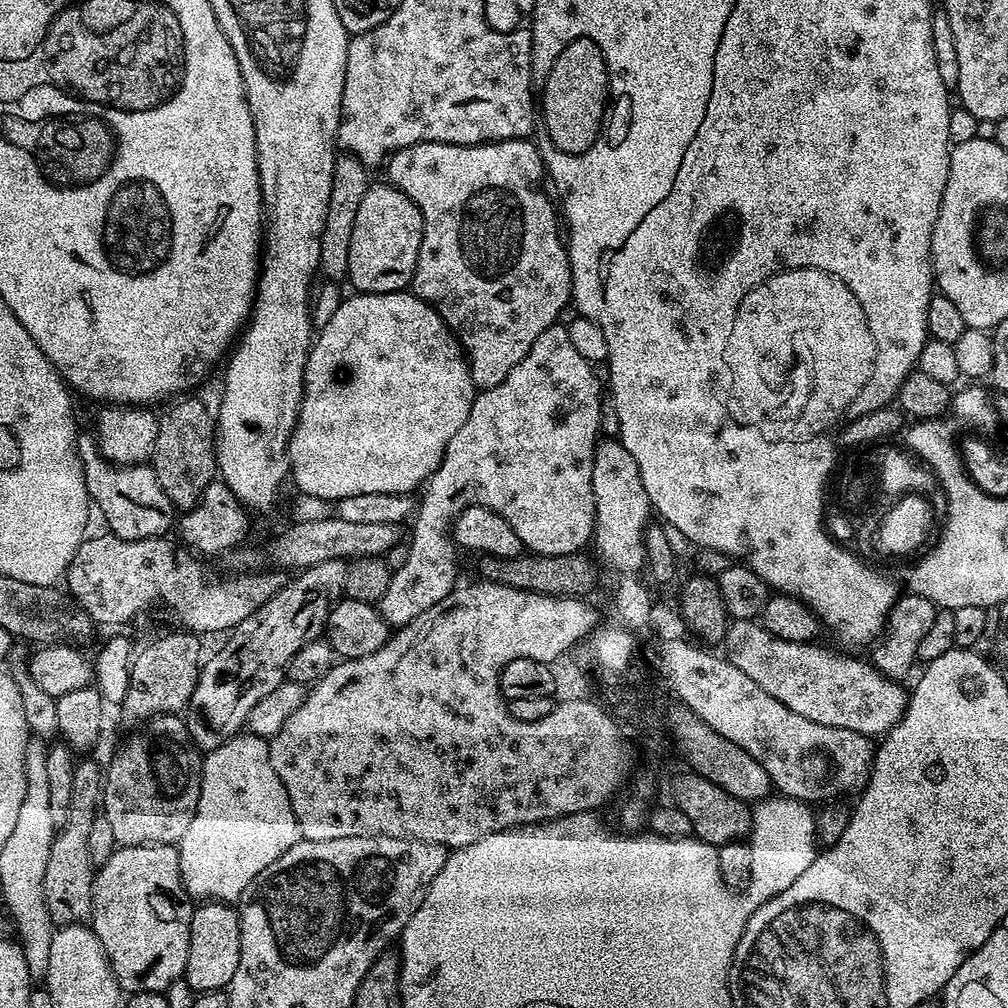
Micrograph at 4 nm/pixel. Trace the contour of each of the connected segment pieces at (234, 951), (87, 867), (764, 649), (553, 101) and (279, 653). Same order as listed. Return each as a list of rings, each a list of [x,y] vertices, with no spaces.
[[[200,902],[193,907],[190,922],[190,946],[184,967],[183,980],[197,994],[202,992],[219,992],[227,989],[228,983],[234,978],[234,970],[238,970],[240,957],[240,913],[228,902]]]
[[[81,759],[73,770],[73,800],[64,824],[59,825],[46,862],[46,906],[53,925],[84,924],[92,915],[94,865],[88,843],[90,826],[96,821],[102,800],[102,768],[92,760]]]
[[[732,620],[724,635],[722,652],[731,664],[742,670],[742,674],[748,675],[755,684],[762,686],[766,694],[778,698],[782,706],[790,706],[794,714],[810,718],[810,722],[822,722],[822,726],[838,726],[842,730],[854,730],[869,738],[880,738],[904,716],[906,688],[904,692],[900,685],[903,683],[883,676],[871,663],[863,664],[862,661],[855,660],[852,657],[855,655],[841,654],[839,651],[827,652],[826,649],[819,648],[816,642],[799,644],[778,638],[767,632],[763,623],[756,620]]]
[[[575,39],[568,43],[556,56],[542,84],[542,112],[549,143],[560,152],[584,153],[603,129],[610,98],[608,68],[601,48],[592,39]]]
[[[332,560],[310,565],[299,574],[293,575],[286,587],[278,590],[278,594],[274,594],[270,602],[254,610],[250,618],[231,629],[226,636],[228,641],[209,660],[207,657],[203,661],[192,702],[186,709],[188,732],[201,753],[212,752],[225,744],[230,737],[237,735],[247,725],[250,710],[258,706],[258,698],[266,698],[266,694],[270,694],[274,686],[284,683],[290,658],[294,658],[294,654],[298,654],[298,650],[302,650],[311,640],[321,639],[325,635],[328,613],[332,611],[333,603],[344,596],[347,569],[348,564],[344,560]]]

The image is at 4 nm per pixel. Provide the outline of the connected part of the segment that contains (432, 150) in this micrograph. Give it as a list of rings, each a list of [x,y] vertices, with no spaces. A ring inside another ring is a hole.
[[[531,139],[523,140],[491,140],[489,144],[415,144],[409,148],[400,148],[391,153],[386,160],[388,168],[387,183],[393,184],[406,198],[410,198],[418,206],[422,214],[424,229],[422,230],[422,246],[416,263],[416,274],[412,277],[411,287],[415,295],[427,304],[431,304],[436,312],[452,329],[460,347],[464,349],[468,358],[468,369],[472,375],[472,382],[477,389],[483,390],[498,386],[526,358],[526,354],[538,342],[538,334],[561,319],[564,307],[569,307],[572,299],[572,267],[568,261],[568,249],[562,239],[562,228],[556,225],[558,212],[552,209],[548,196],[544,193],[546,184],[546,169],[544,158],[539,147],[532,145]]]

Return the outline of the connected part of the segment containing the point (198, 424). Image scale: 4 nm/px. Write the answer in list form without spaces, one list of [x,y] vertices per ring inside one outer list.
[[[184,394],[173,399],[167,405],[169,408],[164,413],[159,413],[160,425],[154,438],[150,461],[150,467],[154,470],[162,490],[166,490],[166,498],[170,498],[173,509],[176,510],[193,508],[218,472],[213,409],[208,409],[198,397],[192,395],[196,394]]]

